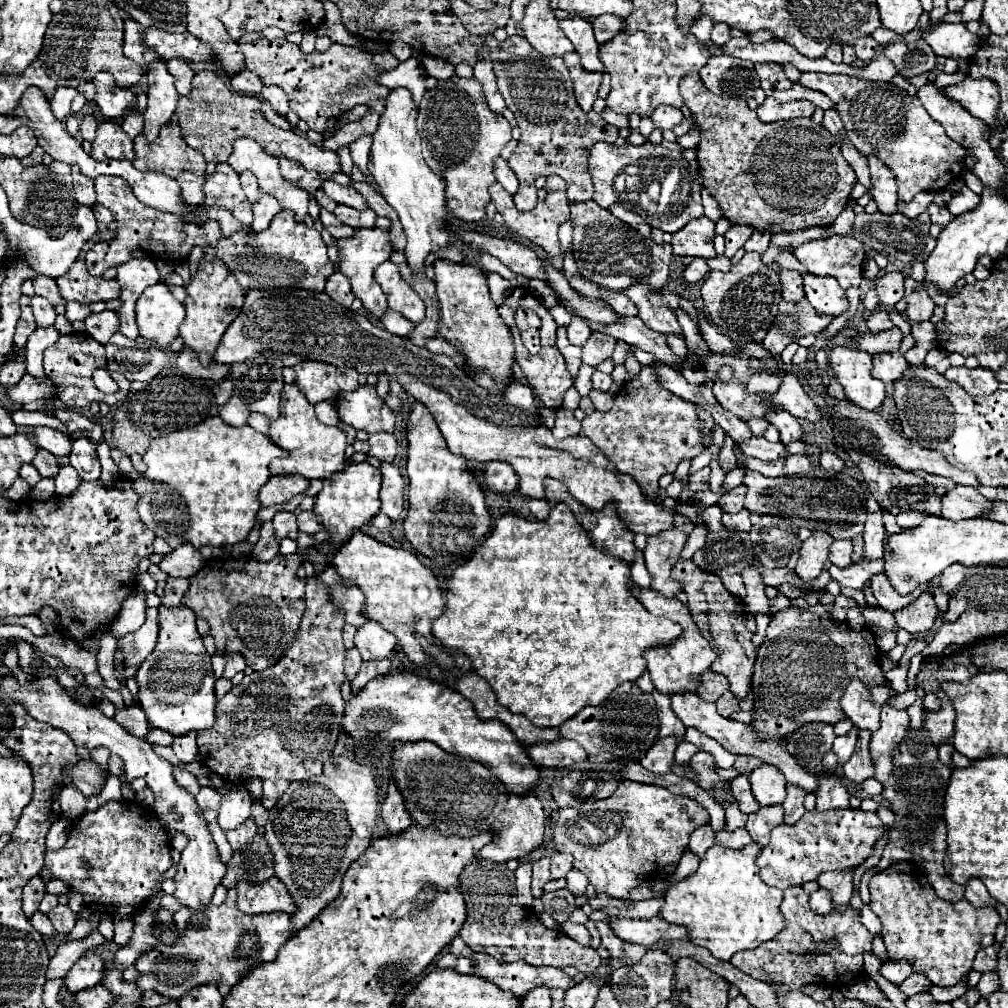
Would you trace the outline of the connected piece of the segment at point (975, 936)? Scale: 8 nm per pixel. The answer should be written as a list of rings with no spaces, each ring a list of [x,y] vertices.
[[[908,862],[892,864],[890,868],[874,874],[870,878],[870,908],[882,922],[882,940],[888,950],[888,958],[892,962],[908,962],[914,972],[928,976],[934,986],[954,986],[962,980],[964,974],[972,970],[974,956],[978,950],[994,944],[994,932],[1000,924],[1000,916],[994,908],[974,908],[968,900],[960,900],[956,904],[940,900],[926,880],[924,872]]]

